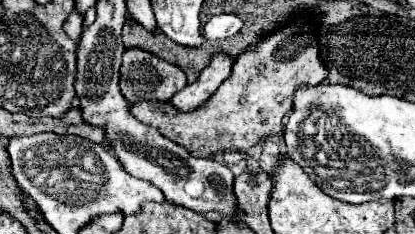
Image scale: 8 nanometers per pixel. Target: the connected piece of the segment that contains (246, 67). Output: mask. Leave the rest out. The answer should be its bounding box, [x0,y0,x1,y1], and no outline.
[130,17,326,157]

